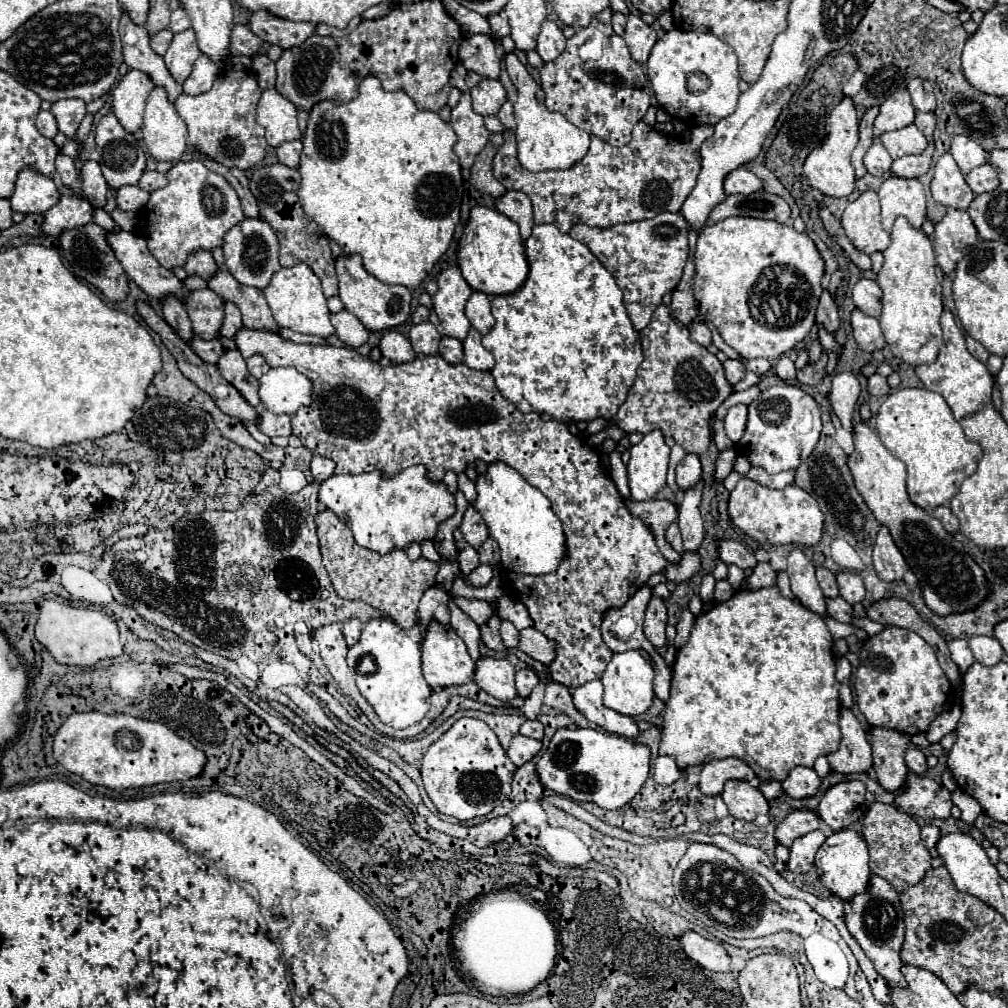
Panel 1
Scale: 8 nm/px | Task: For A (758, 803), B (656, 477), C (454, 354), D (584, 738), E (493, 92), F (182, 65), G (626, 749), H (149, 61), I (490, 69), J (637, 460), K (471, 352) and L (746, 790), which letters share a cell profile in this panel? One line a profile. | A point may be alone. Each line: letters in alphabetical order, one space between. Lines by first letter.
A L
B J
C
D G
E
F
H
I
K

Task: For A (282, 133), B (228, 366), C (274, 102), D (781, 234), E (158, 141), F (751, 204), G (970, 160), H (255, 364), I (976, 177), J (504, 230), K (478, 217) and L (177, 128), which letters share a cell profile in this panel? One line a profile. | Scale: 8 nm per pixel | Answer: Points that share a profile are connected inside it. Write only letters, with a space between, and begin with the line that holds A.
A C
B
D
E L
F
G
H
I
J K

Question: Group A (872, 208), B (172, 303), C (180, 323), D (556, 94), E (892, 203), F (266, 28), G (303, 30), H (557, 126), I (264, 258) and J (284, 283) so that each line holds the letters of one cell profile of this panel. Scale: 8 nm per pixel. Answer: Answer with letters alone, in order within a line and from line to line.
A
B C
D
E
F G
H
I
J

